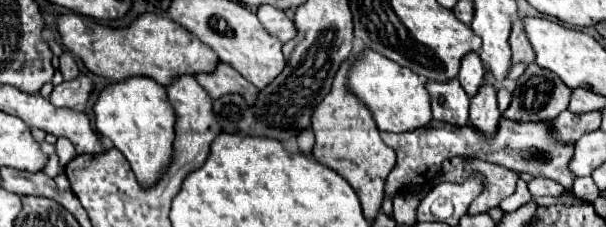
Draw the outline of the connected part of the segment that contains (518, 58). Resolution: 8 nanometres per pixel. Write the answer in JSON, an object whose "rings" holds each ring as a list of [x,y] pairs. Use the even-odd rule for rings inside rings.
{"rings":[[[515,19],[513,21],[513,31],[511,31],[511,49],[513,49],[513,63],[533,63],[535,61],[535,55],[533,55],[533,47],[525,35],[525,29],[523,29],[523,23],[521,19]]]}

